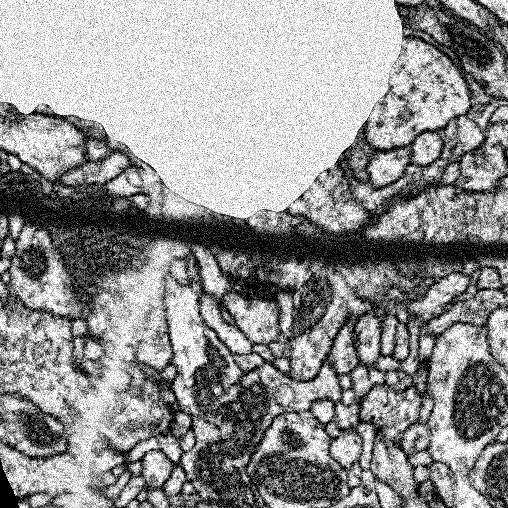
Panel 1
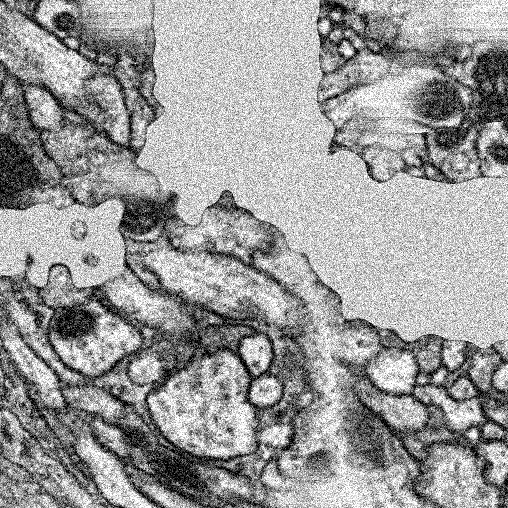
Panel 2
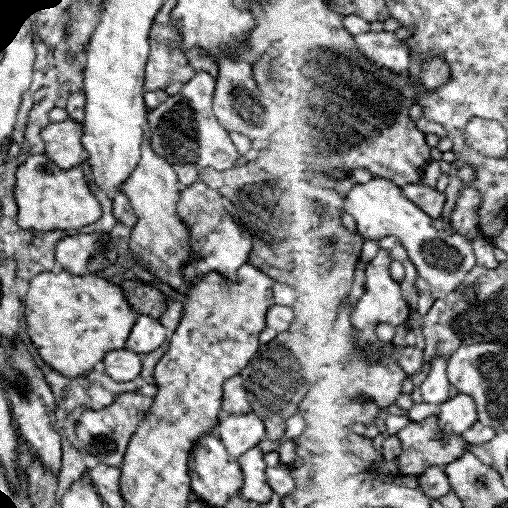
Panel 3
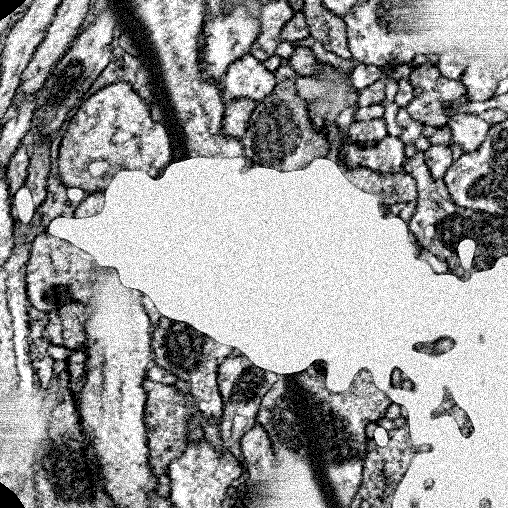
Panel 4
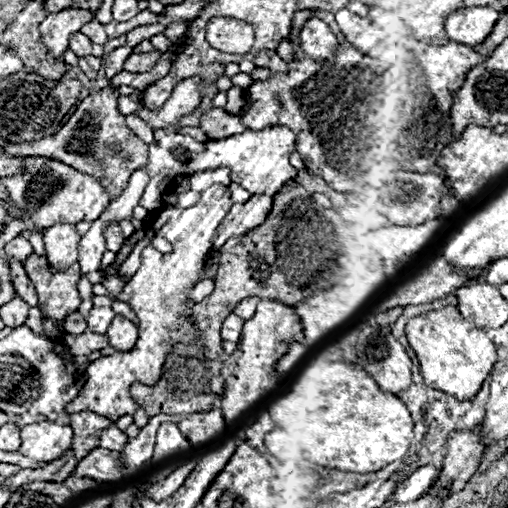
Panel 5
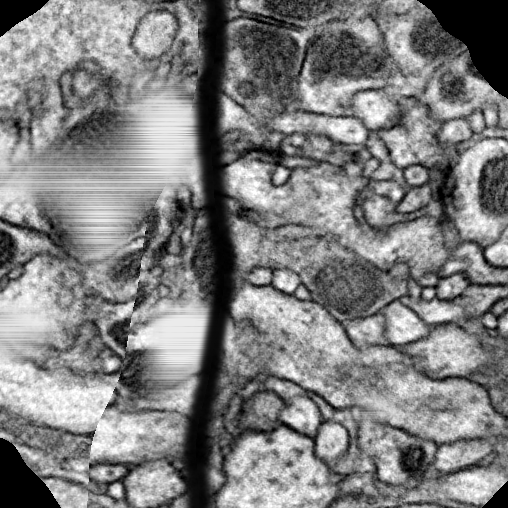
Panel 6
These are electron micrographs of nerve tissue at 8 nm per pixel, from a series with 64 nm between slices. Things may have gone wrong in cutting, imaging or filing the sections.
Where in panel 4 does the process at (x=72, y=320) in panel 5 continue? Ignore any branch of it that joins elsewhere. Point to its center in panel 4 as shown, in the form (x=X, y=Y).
(x=403, y=97)

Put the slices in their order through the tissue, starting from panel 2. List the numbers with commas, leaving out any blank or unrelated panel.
2, 1, 4, 3, 6, 5

